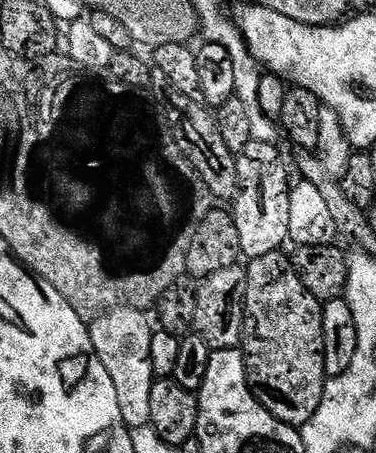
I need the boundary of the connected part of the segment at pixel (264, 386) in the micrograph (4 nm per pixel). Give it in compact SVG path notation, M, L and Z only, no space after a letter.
M281 251L264 254L245 265L245 321L240 347L242 355L247 358L246 383L250 385L254 397L262 404L270 404L270 413L276 419L284 416L284 424L301 426L308 423L312 414L316 414L322 401L322 391L326 389L326 322L322 312L323 301L317 300L306 289L304 282L300 282L291 257L282 255Z

